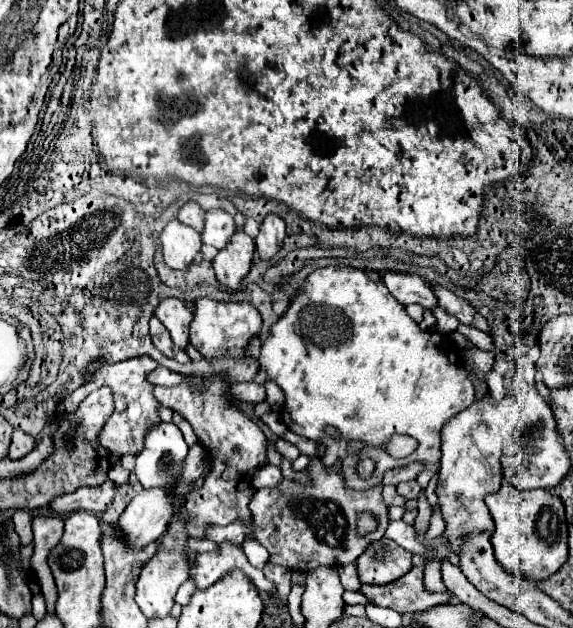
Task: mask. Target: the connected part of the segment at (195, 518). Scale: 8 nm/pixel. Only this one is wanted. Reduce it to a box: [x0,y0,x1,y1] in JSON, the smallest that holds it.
[154,378,268,540]

